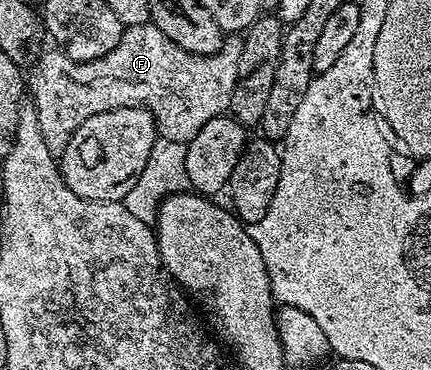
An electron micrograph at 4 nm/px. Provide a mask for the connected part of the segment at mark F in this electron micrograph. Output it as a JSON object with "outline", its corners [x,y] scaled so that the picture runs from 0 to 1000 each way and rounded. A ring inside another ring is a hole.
{"outline":[[[334,59],[323,70],[297,70],[285,78],[278,108],[260,141],[239,157],[179,168],[167,162],[142,130],[123,130],[88,157],[79,178],[79,203],[65,211],[65,254],[88,305],[93,357],[102,368],[102,389],[111,389],[111,411],[142,422],[148,400],[158,400],[158,378],[213,314],[244,297],[265,297],[274,286],[318,286],[334,281],[357,311],[357,332],[374,370],[439,389],[483,335],[483,324],[513,319],[534,297],[541,241],[552,216],[552,165],[557,162],[564,105],[534,97],[517,111],[513,135],[501,146],[448,146],[392,105],[362,68]]]}

